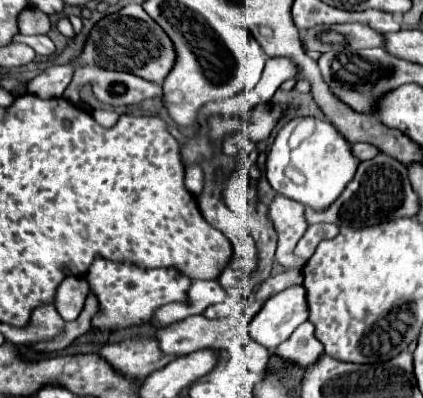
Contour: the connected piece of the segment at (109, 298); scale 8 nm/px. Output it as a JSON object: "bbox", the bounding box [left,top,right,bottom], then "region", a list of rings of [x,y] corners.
{"bbox":[86,258,192,330],"region":[[[96,258],[92,262],[86,274],[86,280],[90,284],[90,290],[98,296],[100,308],[102,308],[102,314],[94,316],[92,320],[92,328],[96,330],[104,330],[104,328],[116,330],[116,328],[126,328],[126,326],[140,324],[140,322],[150,322],[156,308],[172,300],[186,298],[190,282],[192,282],[192,278],[188,278],[186,274],[174,268],[148,270],[148,268],[140,268],[138,264],[110,262],[106,258],[104,260]]]}

